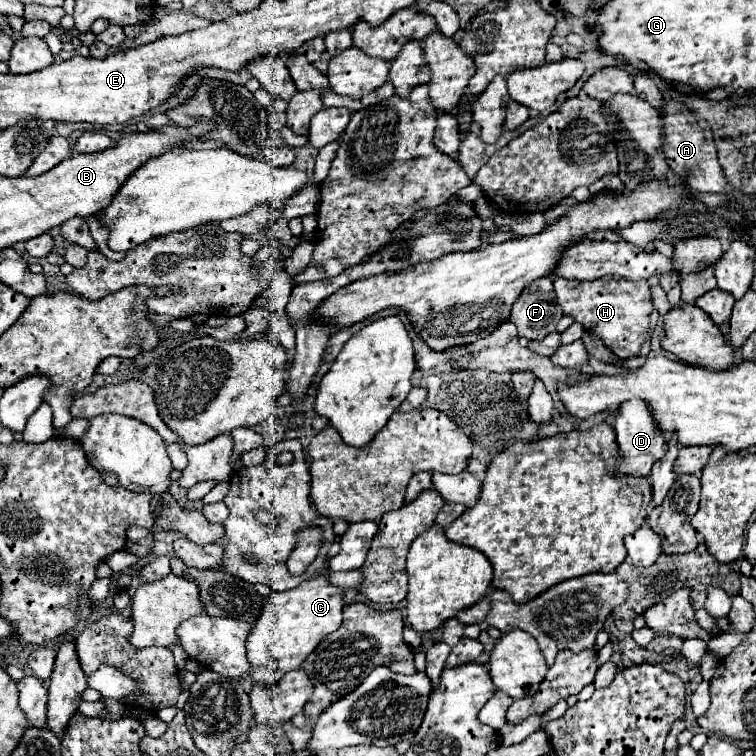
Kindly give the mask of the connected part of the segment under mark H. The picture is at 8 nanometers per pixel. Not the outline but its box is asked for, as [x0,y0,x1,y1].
[552,276,652,358]

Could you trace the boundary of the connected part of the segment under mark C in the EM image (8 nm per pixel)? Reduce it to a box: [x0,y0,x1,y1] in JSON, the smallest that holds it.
[246,572,344,686]

